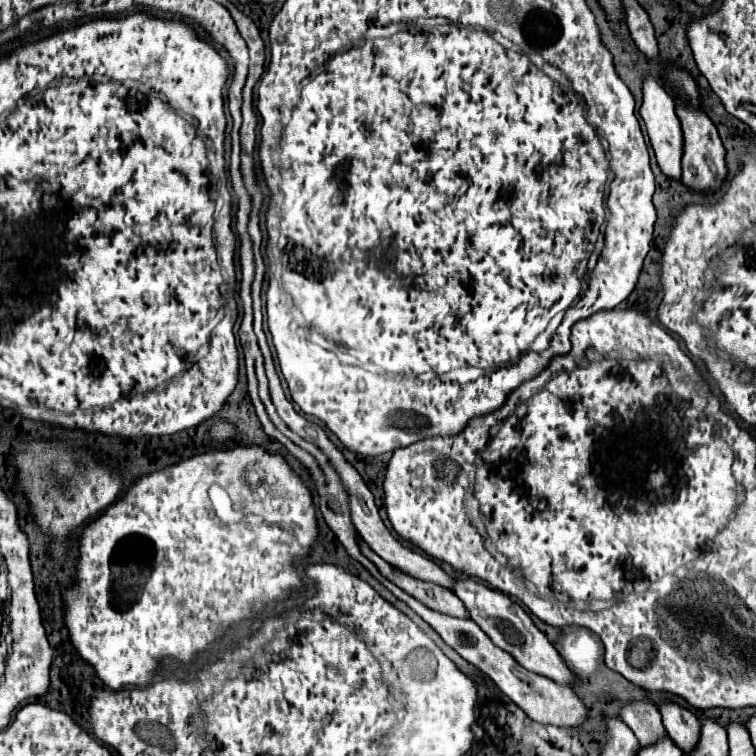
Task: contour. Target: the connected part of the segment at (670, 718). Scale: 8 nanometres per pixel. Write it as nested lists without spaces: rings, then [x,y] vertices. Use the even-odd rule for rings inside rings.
[[[662,704],[660,714],[662,714],[664,726],[666,726],[668,736],[672,738],[672,742],[684,754],[690,754],[690,750],[694,750],[698,740],[700,740],[700,722],[698,722],[698,718],[692,712],[680,708],[678,704]]]

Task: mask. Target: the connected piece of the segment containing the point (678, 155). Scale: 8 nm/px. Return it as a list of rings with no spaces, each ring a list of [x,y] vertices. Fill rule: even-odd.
[[[646,76],[646,80],[644,80],[644,102],[640,108],[640,116],[644,118],[644,124],[646,124],[646,130],[650,136],[650,144],[654,148],[656,162],[658,162],[662,174],[670,180],[680,180],[682,178],[680,160],[682,160],[682,150],[684,150],[682,126],[680,126],[680,120],[678,120],[676,110],[674,110],[674,100],[668,96],[668,92],[652,76]]]

